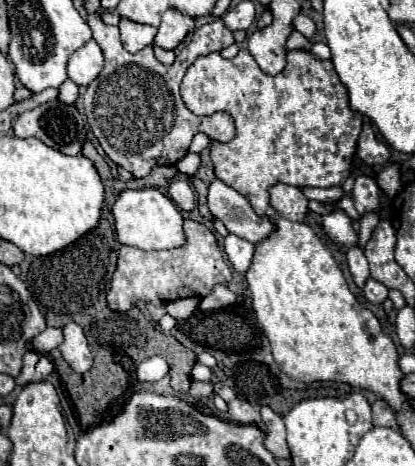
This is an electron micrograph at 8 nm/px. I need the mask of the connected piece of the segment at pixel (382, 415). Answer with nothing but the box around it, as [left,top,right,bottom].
[372,399,398,429]

